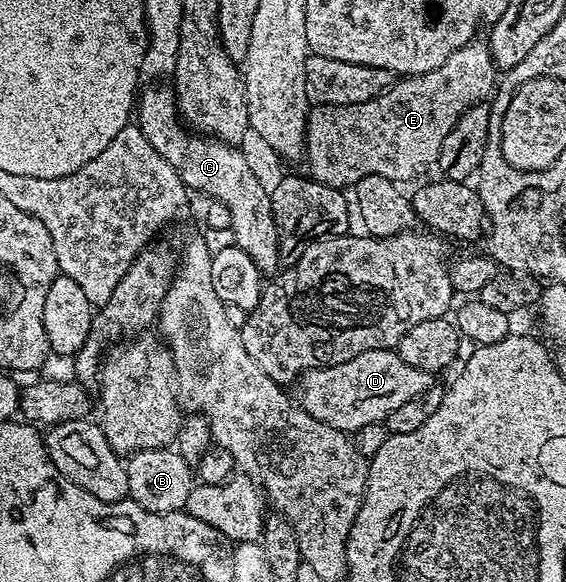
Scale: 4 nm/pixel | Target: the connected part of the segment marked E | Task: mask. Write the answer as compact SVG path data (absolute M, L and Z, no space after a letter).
M475 38L470 41L469 44L466 44L465 47L461 48L456 52L456 54L452 54L452 58L448 58L448 62L444 62L444 66L436 66L436 70L428 70L424 74L420 74L419 76L408 76L402 79L399 79L397 83L395 83L393 88L388 89L385 94L382 96L377 96L375 100L369 100L368 102L360 102L359 104L349 104L348 106L340 106L339 104L320 104L314 107L311 107L309 109L307 118L306 118L306 142L304 145L304 160L307 160L308 163L310 163L310 172L309 175L313 177L313 179L319 180L321 184L326 184L330 188L341 188L345 189L347 187L346 184L349 184L349 186L354 186L356 183L358 183L359 180L362 180L365 178L365 176L368 175L382 175L386 179L393 180L395 182L403 182L402 180L414 180L417 178L418 175L421 174L422 171L425 170L426 167L431 164L431 166L437 165L438 162L438 155L440 154L440 146L444 146L444 138L448 138L448 134L452 130L452 126L456 126L456 122L460 119L465 112L470 109L471 106L474 104L480 104L483 103L495 91L496 88L496 69L494 67L494 59L492 58L492 54L490 53L490 45L487 43L485 39L482 38Z

